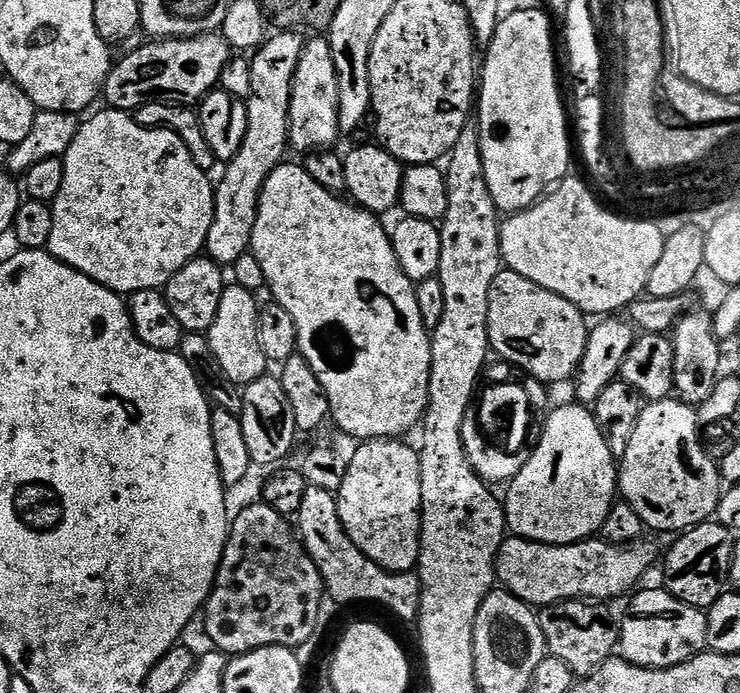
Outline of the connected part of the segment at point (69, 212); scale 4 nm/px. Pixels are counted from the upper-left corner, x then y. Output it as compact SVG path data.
M93 111L87 117L89 120L85 119L81 123L74 142L70 142L70 150L66 150L66 154L62 157L65 178L62 179L61 190L59 190L55 200L51 202L52 213L54 214L54 230L50 230L50 242L47 251L51 252L55 260L61 260L66 266L86 274L94 282L106 286L110 291L117 294L131 294L151 288L160 290L170 282L170 278L174 278L174 274L178 274L178 270L182 270L182 266L186 266L186 262L195 260L205 251L210 226L214 222L214 206L216 205L214 180L209 173L203 172L198 166L198 162L194 162L190 150L186 150L182 138L178 138L178 134L174 134L168 128L146 128L142 124L137 124L127 112L103 111Z

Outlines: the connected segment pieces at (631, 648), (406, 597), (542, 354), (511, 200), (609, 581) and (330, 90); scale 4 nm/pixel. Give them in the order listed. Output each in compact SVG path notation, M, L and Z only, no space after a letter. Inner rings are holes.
M660 586L639 592L631 597L633 600L628 604L628 613L624 620L622 616L619 621L618 648L623 659L643 668L669 668L694 658L708 648L707 611L674 598Z
M308 487L298 517L298 535L304 541L304 549L318 566L327 595L331 599L333 596L340 604L369 600L372 604L385 604L394 615L401 616L404 620L415 621L419 617L419 575L415 571L387 572L385 568L379 568L369 556L362 554L362 550L354 546L338 518L338 506L333 493Z
M500 271L494 278L494 286L490 286L490 306L488 307L488 342L493 353L496 352L501 361L511 364L513 369L525 372L544 384L560 384L563 380L571 381L582 362L582 354L586 354L586 342L590 331L589 321L578 306L566 302L558 294L530 282L530 278L522 278L522 274Z
M520 8L499 21L493 40L482 56L482 71L478 76L478 127L482 146L482 166L486 166L486 186L490 186L490 198L504 214L524 212L541 199L553 186L569 175L568 172L568 120L564 117L564 104L560 101L560 84L556 81L556 52L552 49L552 24L540 8Z
M513 535L505 539L496 555L496 579L507 591L514 593L529 606L547 606L562 600L612 602L608 600L623 592L631 593L637 587L635 584L651 570L652 563L655 560L657 563L658 552L656 556L655 546L644 543L610 544L603 538L589 538L577 544L540 544L537 540L526 540L523 536Z
M309 39L302 50L302 58L298 62L298 70L292 83L290 98L290 114L288 115L288 138L291 147L297 148L300 154L328 150L333 147L336 139L341 139L342 133L338 126L338 76L334 70L334 54L330 54L327 39Z

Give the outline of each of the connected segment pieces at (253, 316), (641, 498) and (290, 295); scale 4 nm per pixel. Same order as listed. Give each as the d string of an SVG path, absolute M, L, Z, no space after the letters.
M235 282L229 283L222 294L222 303L218 305L218 318L214 318L214 326L210 326L207 338L210 350L214 350L214 358L218 358L218 366L226 374L226 378L237 386L254 382L269 371L270 365L262 354L262 346L258 346L258 318L261 305L256 304L257 297Z
M679 398L653 400L641 407L634 430L623 445L624 457L621 455L618 460L618 492L623 503L638 510L638 518L642 518L645 529L679 534L715 517L722 479L717 461L708 457L708 452L700 441L700 431L702 425L697 409Z
M281 162L270 174L270 178L266 178L266 186L260 195L258 218L254 222L251 255L256 256L258 266L262 266L267 291L272 291L271 299L277 304L286 306L290 318L294 318L294 326L298 330L296 347L299 355L306 358L310 370L314 370L318 382L322 382L322 390L326 390L331 423L333 425L336 423L346 435L353 436L356 442L407 437L407 432L415 424L417 427L423 421L424 411L428 405L430 350L432 349L430 329L422 322L422 313L418 310L414 281L402 270L402 266L394 254L389 229L387 227L384 229L380 225L382 220L379 215L341 198L335 192L326 190L317 180L310 178L310 174L299 163L288 163Z

